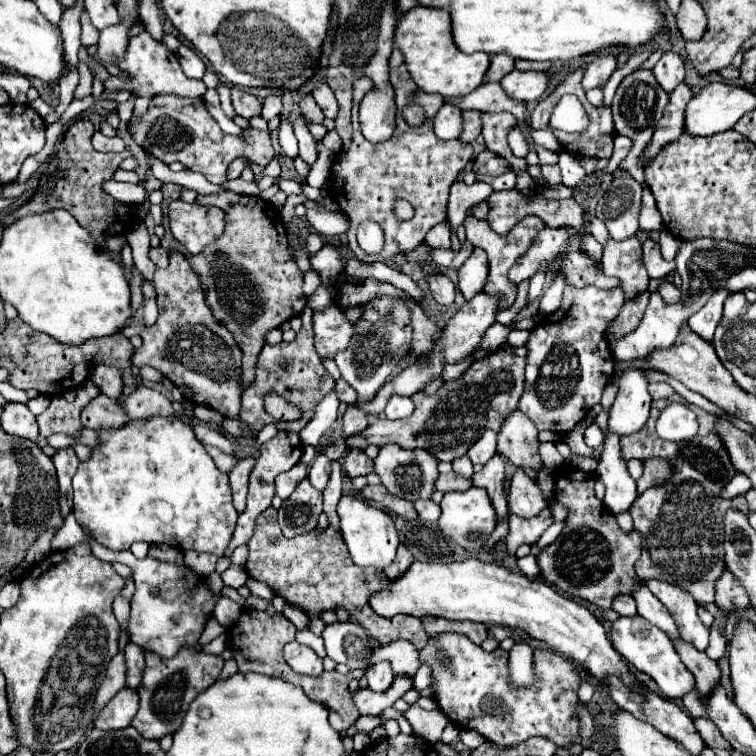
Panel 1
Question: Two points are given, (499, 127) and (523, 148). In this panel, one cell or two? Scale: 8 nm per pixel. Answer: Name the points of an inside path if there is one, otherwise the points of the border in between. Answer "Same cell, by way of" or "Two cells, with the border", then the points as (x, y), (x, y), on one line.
Two cells, with the border (518, 126), (508, 134), (507, 139), (512, 154), (516, 158), (526, 158)

